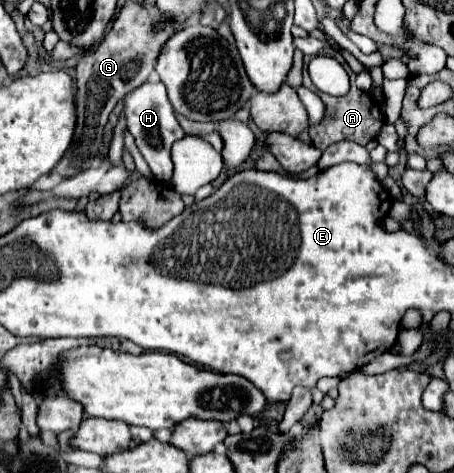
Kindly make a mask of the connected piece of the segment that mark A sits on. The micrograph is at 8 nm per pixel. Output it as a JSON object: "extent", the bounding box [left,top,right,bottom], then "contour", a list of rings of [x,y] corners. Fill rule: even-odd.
{"extent":[303,47,385,149],"contour":[[[327,47],[327,53],[333,55],[333,57],[343,65],[344,69],[349,74],[351,87],[349,93],[343,95],[343,97],[333,97],[333,95],[327,95],[327,93],[319,91],[319,89],[311,83],[311,78],[309,73],[307,73],[307,65],[309,65],[309,61],[311,61],[312,57],[304,56],[303,85],[305,85],[307,89],[315,91],[315,93],[323,99],[323,103],[325,103],[325,107],[327,107],[327,113],[329,113],[329,115],[327,115],[329,119],[323,119],[323,123],[317,123],[317,125],[309,127],[311,143],[313,143],[315,147],[319,147],[319,149],[327,149],[329,145],[333,145],[333,143],[337,143],[337,141],[343,141],[343,139],[347,139],[347,141],[355,141],[355,143],[359,143],[359,145],[367,145],[369,141],[373,141],[373,139],[379,135],[381,125],[383,125],[383,121],[385,121],[385,119],[383,119],[383,113],[381,113],[379,105],[375,103],[375,99],[373,99],[369,93],[363,93],[361,89],[355,87],[355,73],[350,69],[349,65],[345,63],[345,59],[339,51],[333,51],[333,49]],[[371,105],[373,105],[373,107],[371,107]]]}

